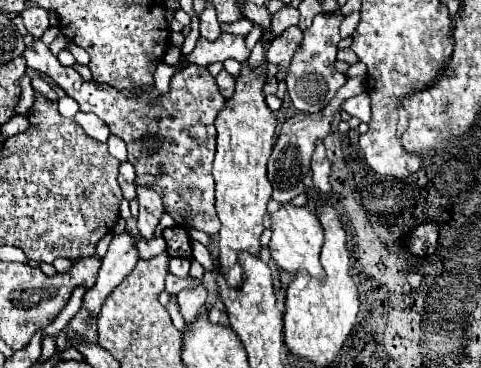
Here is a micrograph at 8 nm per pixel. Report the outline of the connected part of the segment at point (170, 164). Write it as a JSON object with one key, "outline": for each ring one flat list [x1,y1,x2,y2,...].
{"outline":[[35,39,31,47,25,47,23,57,27,59,27,67,47,73,49,77,53,77,53,81,79,103,79,109,85,113,95,113,97,117,101,117,111,135,119,137,125,141,127,145,127,153,129,153,129,161,137,171,137,185,147,185,151,189,155,189,165,205,165,211,177,221,177,225,185,227,185,229,201,229,207,235,217,235,219,233,219,217,215,211,215,181,211,175,211,165,213,165,213,157,215,157,215,117,221,111,221,107,225,105,225,99,221,97,217,83,213,79,213,75,207,71,207,67,197,67,197,65,189,65,189,69,185,67,181,73,177,73,171,79,171,91,161,97,161,101,157,101,155,105,149,103,149,91,139,91,137,95,127,95,125,91,117,91,105,83,95,83,95,81,83,81,81,75,73,69,73,67,65,67,59,63,59,59,49,51,49,47,41,41]]}

